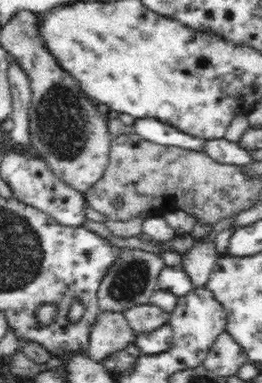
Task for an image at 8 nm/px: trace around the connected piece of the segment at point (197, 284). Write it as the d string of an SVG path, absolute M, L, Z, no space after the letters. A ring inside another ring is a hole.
M213 241L198 242L181 255L182 269L190 277L193 288L202 288L207 284L219 258Z

